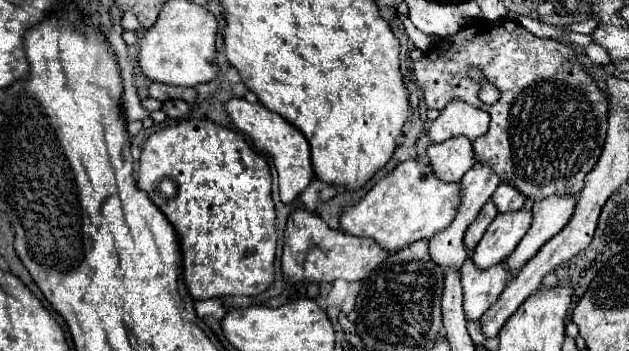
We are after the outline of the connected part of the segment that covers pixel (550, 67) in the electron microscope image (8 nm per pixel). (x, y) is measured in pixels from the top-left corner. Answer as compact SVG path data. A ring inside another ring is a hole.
M499 18L499 20L469 20L469 26L461 30L461 34L453 34L453 38L437 40L419 62L413 66L417 84L423 90L423 98L427 108L445 108L453 98L465 98L465 102L479 106L489 112L491 124L485 136L473 142L473 150L477 162L489 164L503 182L519 188L527 198L541 200L551 194L579 194L583 188L585 174L597 164L605 134L607 134L607 108L609 98L599 88L599 84L589 76L585 66L577 60L571 44L561 44L557 40L545 40L533 36L525 30L517 20ZM477 66L485 80L495 84L501 92L499 102L483 104L477 98L481 84L469 76L469 68Z

